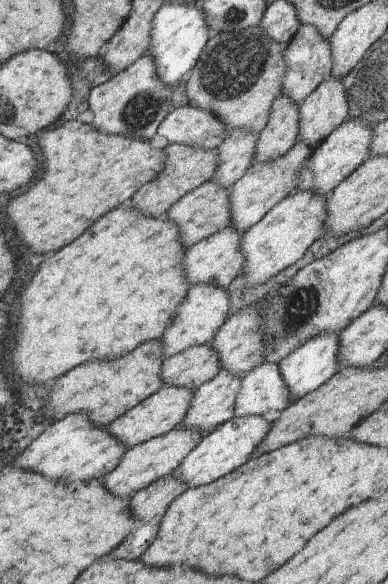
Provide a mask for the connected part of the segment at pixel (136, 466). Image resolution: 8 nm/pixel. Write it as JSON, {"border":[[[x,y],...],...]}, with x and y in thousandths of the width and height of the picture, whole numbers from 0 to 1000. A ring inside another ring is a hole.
{"border":[[[454,731],[438,741],[335,765],[317,781],[317,789],[309,789],[309,795],[286,810],[278,810],[263,825],[289,846],[309,853],[338,851],[399,822],[448,810],[485,777],[515,760],[526,747],[531,747],[528,736],[518,741],[485,731]]]}

